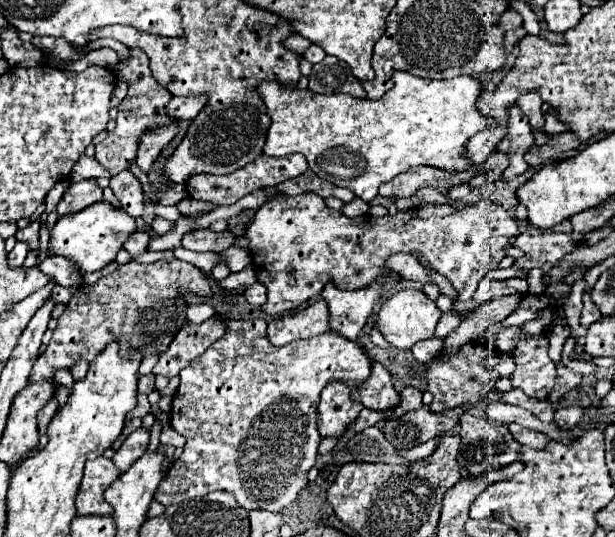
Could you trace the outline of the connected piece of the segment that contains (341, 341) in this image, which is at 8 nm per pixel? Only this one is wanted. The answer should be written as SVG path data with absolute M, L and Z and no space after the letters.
M254 318L254 320L228 320L228 330L224 334L224 338L216 340L198 360L194 360L190 366L186 366L182 372L180 372L180 388L178 392L174 394L174 400L172 400L172 412L170 412L170 424L172 428L182 434L186 438L186 446L184 446L184 452L178 460L174 460L174 464L170 466L168 470L168 476L166 480L160 482L158 490L156 490L156 500L162 502L164 506L168 504L174 504L174 502L182 502L186 498L198 498L198 496L206 496L208 492L214 492L214 490L230 490L234 492L234 496L238 498L240 506L246 506L246 510L254 510L254 508L266 508L270 512L282 512L284 506L288 506L296 496L298 492L306 486L308 482L308 470L314 466L314 460L316 460L316 454L318 454L318 442L320 442L320 432L318 432L318 398L320 398L320 392L322 388L332 382L332 380L342 380L342 382L350 382L350 384L360 384L368 378L370 370L372 370L372 356L366 352L364 346L360 346L358 342L354 340L348 340L344 338L342 334L334 332L334 330L328 330L320 336L314 336L314 338L306 338L306 340L294 340L286 346L274 346L268 336L266 336L266 322L260 320L260 318Z

